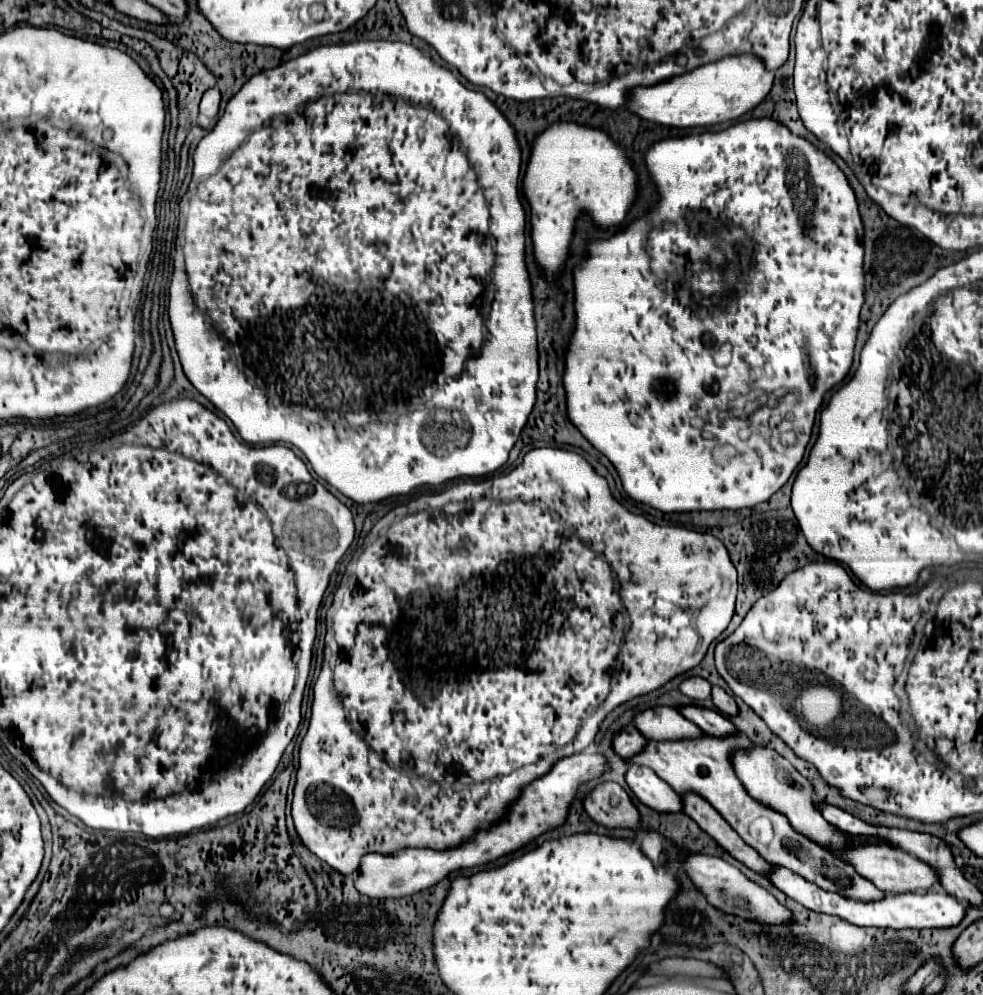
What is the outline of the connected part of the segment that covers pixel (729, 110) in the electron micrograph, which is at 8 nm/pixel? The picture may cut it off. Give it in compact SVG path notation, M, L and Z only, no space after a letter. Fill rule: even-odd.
M723 57L721 61L701 65L693 73L673 77L649 89L633 89L629 109L647 121L671 127L705 127L737 119L751 111L771 91L773 73L757 57Z

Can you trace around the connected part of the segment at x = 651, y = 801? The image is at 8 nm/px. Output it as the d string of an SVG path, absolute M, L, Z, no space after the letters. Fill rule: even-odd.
M629 765L625 781L635 797L655 811L681 811L681 797L649 767Z

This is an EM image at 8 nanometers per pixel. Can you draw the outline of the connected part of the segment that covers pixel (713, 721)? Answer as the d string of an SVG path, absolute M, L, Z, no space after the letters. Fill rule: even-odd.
M681 705L677 707L679 713L689 719L691 723L695 723L701 731L711 733L711 735L729 735L735 731L735 725L721 713L707 709L707 707L699 707L699 705Z

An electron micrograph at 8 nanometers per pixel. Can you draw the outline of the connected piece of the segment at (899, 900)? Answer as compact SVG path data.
M773 865L765 877L779 889L783 891L789 899L801 903L803 907L819 913L829 913L837 915L841 919L847 919L853 925L861 927L883 927L883 929L929 929L929 927L951 927L957 925L963 915L965 907L957 903L951 895L943 891L913 891L913 893L885 893L883 899L877 901L857 901L851 897L845 897L841 893L831 893L825 889L819 889L815 883L803 879L797 873L789 873L789 869L781 865Z

